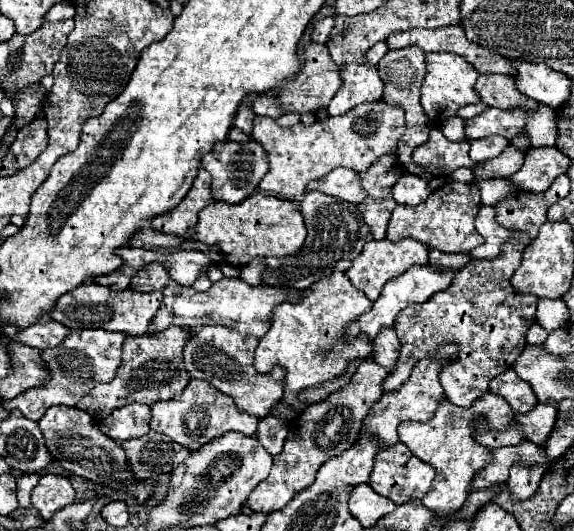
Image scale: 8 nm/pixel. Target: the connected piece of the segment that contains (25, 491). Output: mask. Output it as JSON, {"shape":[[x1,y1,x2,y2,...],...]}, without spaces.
{"shape":[[25,473,25,475,17,477,17,501,19,501,21,507,29,507,31,505,29,497,31,497,31,491,33,491,37,481,39,481,37,473,31,473,31,475]]}

